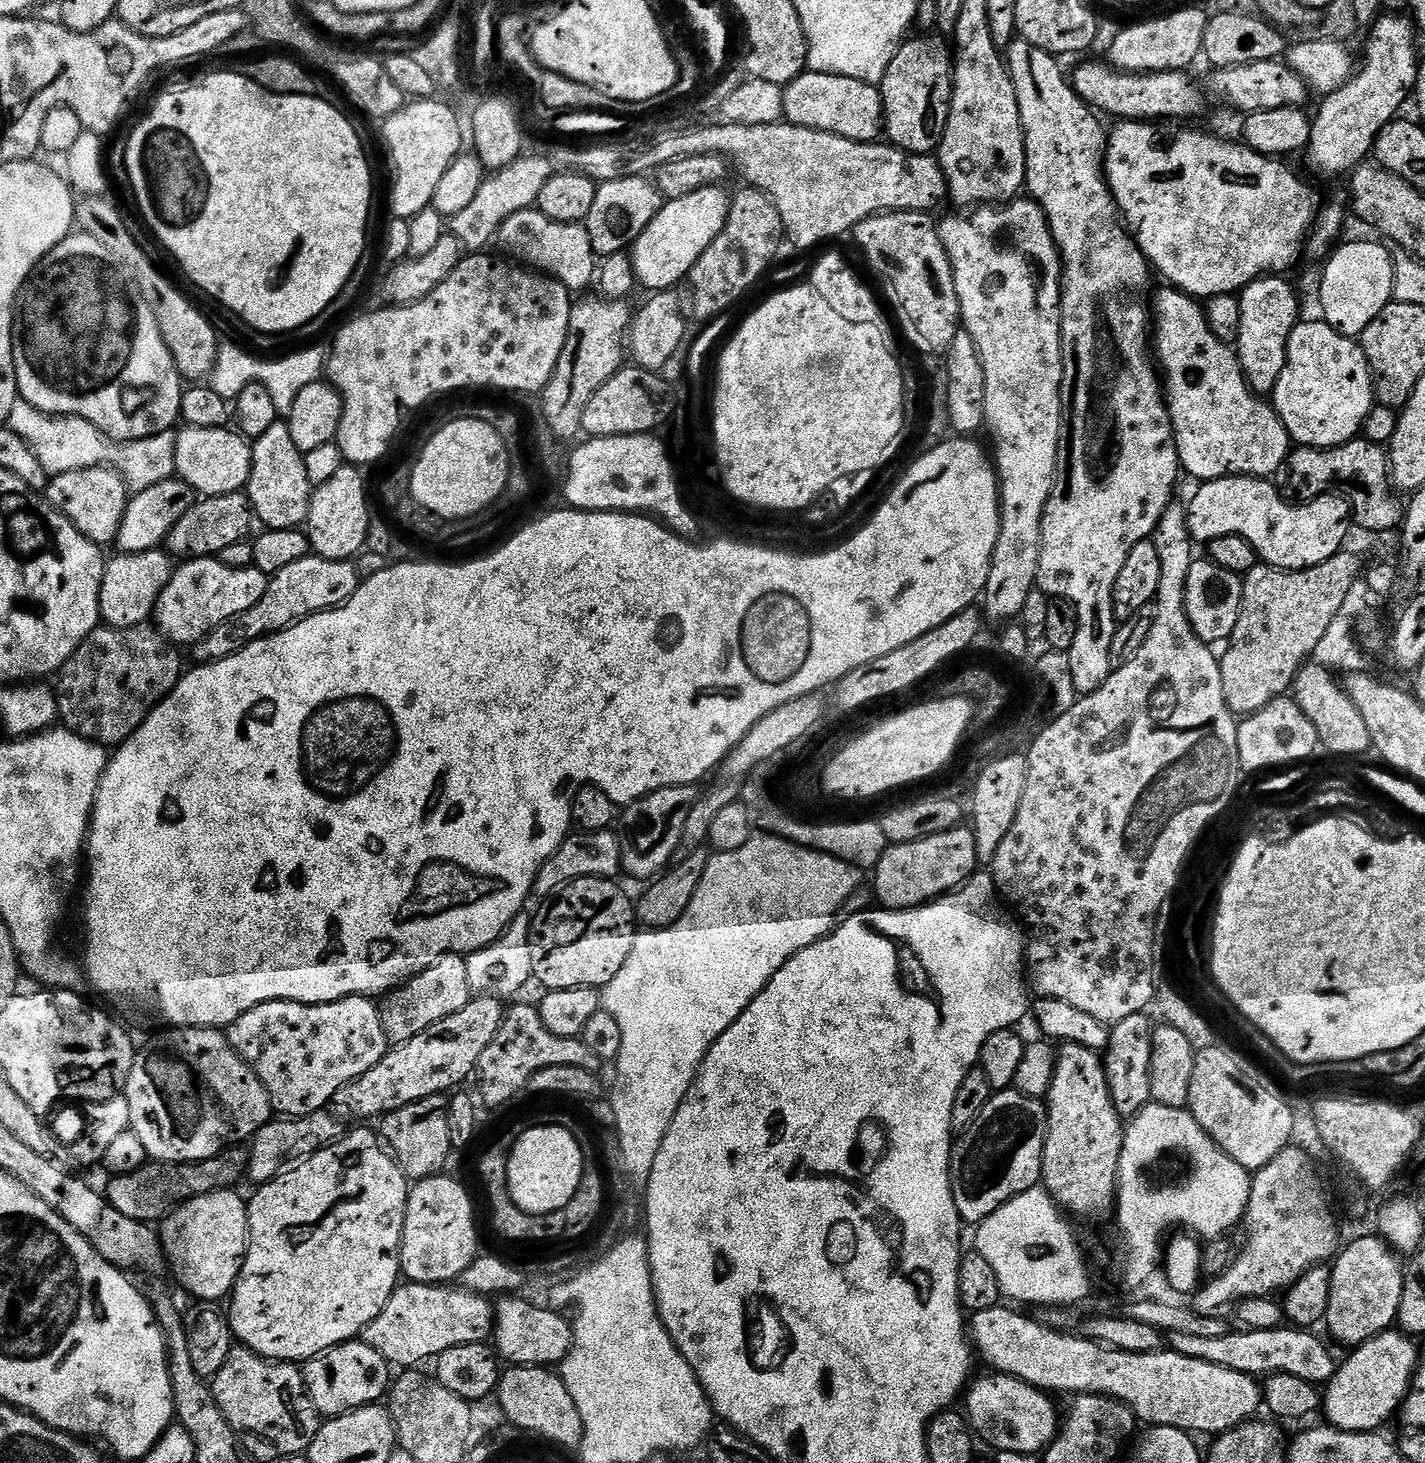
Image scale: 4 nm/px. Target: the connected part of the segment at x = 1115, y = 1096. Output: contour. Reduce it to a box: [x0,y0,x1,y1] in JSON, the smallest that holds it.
[1102,1012,1154,1118]

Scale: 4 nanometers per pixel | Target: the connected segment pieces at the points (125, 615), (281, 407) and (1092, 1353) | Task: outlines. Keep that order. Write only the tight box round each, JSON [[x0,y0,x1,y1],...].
[[100,551,174,628],[210,342,326,414],[970,1306,1262,1438]]

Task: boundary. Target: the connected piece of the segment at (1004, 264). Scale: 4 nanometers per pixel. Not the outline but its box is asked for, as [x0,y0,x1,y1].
[938,198,1066,626]

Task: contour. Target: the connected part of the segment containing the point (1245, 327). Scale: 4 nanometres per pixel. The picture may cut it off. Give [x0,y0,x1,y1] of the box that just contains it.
[1234,274,1301,394]

